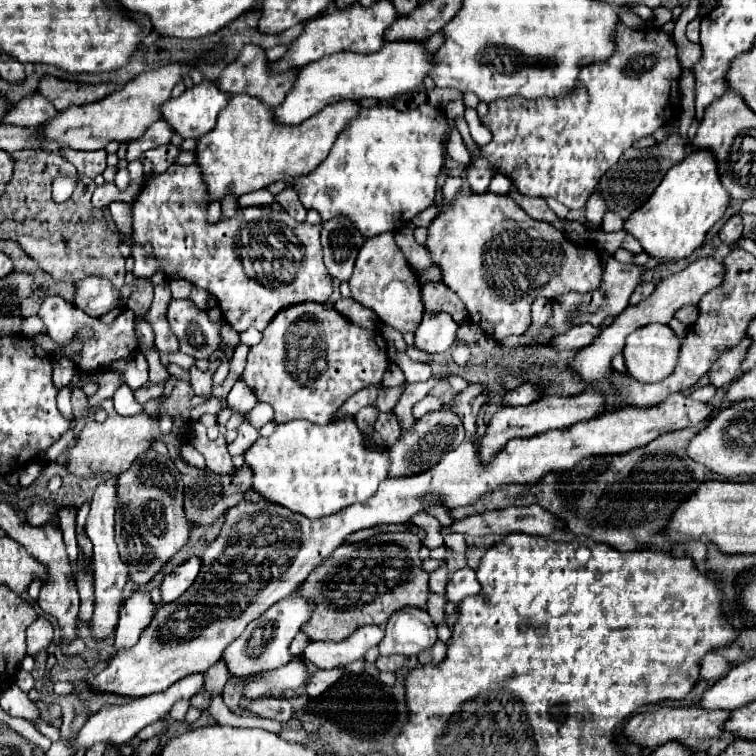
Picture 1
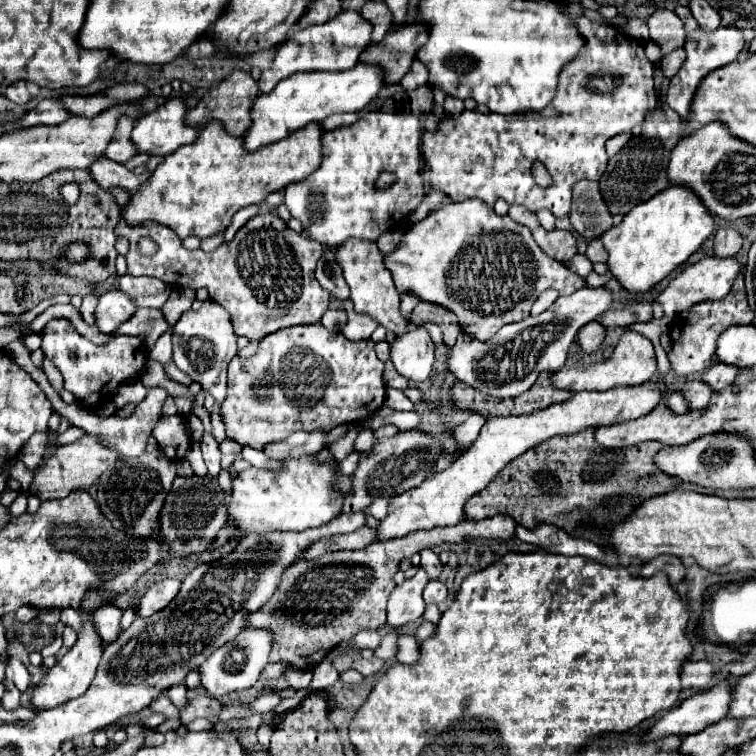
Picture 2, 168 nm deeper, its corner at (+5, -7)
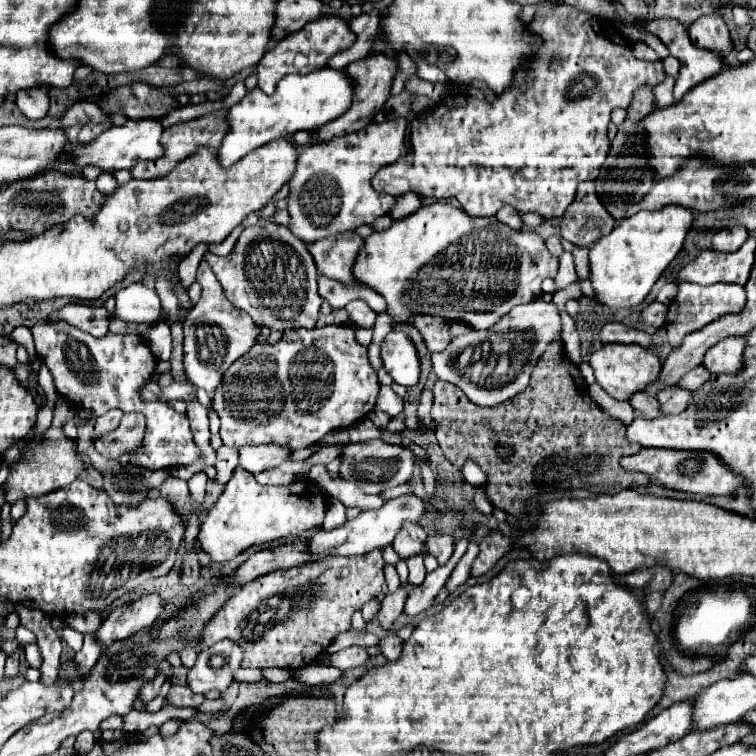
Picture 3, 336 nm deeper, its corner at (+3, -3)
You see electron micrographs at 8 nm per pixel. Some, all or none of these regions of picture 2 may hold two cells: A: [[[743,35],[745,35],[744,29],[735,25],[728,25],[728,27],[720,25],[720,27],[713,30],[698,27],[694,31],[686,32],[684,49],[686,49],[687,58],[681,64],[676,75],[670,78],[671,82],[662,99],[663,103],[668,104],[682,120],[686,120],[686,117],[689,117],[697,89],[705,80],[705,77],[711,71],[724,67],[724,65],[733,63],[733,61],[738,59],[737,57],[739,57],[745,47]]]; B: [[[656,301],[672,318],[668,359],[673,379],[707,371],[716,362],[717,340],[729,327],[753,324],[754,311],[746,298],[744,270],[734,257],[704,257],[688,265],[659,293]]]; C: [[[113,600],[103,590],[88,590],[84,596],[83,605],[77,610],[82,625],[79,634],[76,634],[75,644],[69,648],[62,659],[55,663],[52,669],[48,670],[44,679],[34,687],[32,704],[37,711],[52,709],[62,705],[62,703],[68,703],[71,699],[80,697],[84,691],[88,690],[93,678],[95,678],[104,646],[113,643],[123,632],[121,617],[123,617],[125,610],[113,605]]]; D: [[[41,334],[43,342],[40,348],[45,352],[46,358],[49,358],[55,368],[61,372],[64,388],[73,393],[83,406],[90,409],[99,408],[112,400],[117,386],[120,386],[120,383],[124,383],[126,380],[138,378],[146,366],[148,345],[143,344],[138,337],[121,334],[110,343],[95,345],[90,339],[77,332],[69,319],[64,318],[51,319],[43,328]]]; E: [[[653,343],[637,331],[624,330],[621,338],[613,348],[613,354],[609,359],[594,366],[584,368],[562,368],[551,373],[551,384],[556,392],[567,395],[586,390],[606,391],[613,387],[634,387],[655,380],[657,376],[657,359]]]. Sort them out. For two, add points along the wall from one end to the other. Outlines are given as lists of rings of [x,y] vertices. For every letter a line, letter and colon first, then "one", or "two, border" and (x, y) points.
A: one
B: two, border (742, 268), (725, 296), (719, 299), (697, 302), (672, 318)
C: two, border (111, 604), (104, 603), (93, 614), (93, 625), (104, 645)
D: one
E: one

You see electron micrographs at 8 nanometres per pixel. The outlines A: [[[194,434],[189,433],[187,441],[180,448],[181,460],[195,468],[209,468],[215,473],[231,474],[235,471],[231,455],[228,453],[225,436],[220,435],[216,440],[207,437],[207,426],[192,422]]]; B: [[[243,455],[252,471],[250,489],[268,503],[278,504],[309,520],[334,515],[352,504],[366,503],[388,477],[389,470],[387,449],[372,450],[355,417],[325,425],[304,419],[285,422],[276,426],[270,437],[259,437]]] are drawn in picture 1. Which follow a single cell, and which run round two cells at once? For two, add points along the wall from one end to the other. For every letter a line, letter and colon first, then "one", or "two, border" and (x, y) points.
A: two, border (186, 441), (201, 455), (206, 466)
B: one

